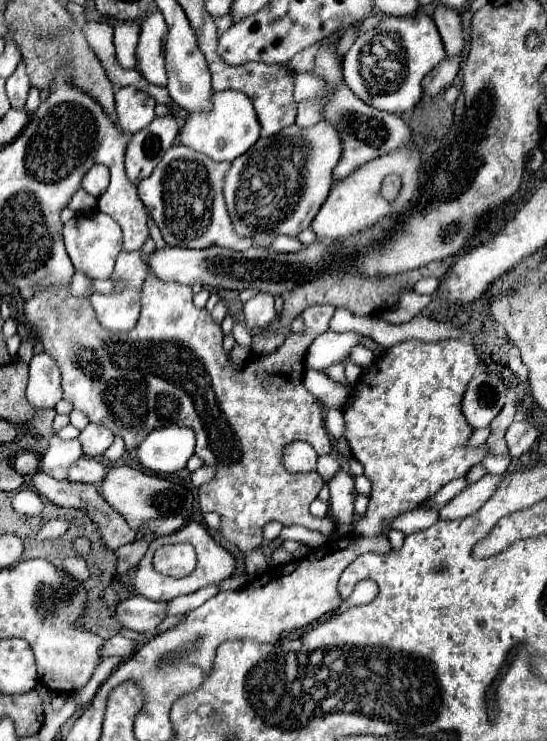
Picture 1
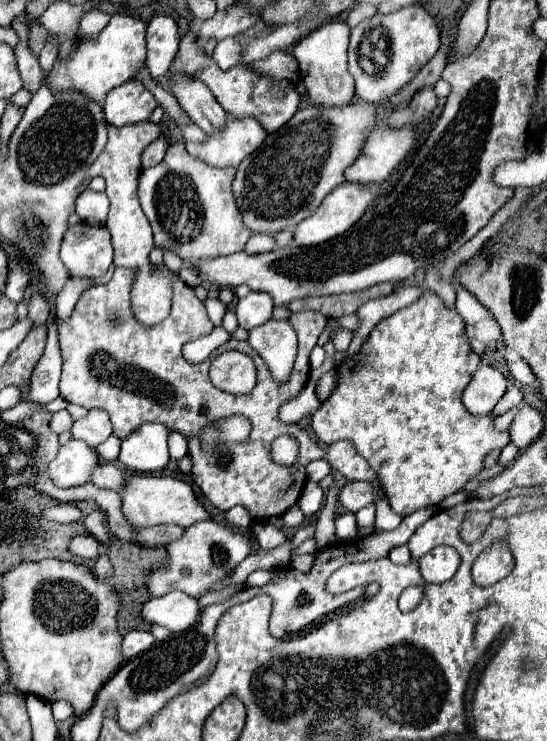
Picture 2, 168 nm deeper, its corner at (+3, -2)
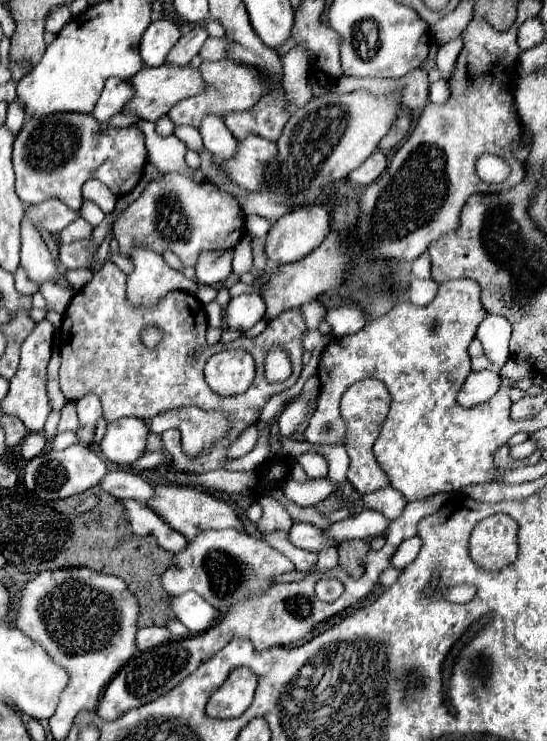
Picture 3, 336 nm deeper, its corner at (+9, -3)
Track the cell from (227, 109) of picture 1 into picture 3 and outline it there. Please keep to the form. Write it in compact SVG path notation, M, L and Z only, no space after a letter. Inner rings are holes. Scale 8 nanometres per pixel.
M247 135L243 141L239 141L235 155L221 161L221 169L239 187L247 191L261 189L263 169L269 157L273 157L273 153L277 153L277 147L271 141L259 135Z

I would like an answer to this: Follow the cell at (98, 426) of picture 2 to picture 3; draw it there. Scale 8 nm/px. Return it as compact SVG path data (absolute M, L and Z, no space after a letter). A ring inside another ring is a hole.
M85 395L85 397L77 399L75 405L77 405L77 415L79 415L77 439L79 439L79 443L91 445L93 437L95 437L97 421L103 417L101 401L97 401L97 397L93 397L93 395Z

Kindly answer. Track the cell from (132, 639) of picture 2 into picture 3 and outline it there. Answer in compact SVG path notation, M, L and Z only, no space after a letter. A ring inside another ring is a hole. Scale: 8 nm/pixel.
M145 627L145 629L137 631L135 643L137 643L139 651L147 651L147 649L153 649L153 647L165 643L167 639L169 639L169 631L165 627Z

